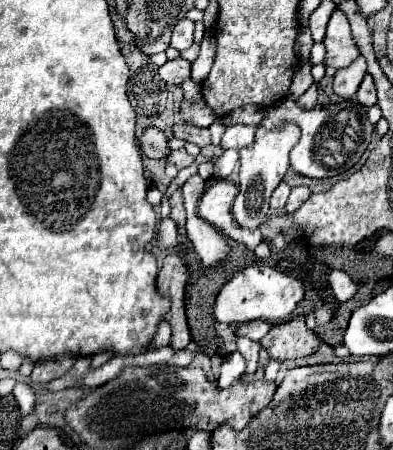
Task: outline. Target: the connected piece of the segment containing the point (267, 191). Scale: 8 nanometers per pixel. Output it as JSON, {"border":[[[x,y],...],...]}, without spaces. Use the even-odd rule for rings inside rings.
{"border":[[[282,122],[282,126],[274,126],[274,130],[264,128],[262,124],[256,126],[256,138],[252,146],[246,146],[240,150],[240,184],[238,184],[238,196],[234,202],[234,220],[244,228],[258,228],[268,218],[268,200],[272,190],[282,182],[290,162],[288,154],[292,146],[298,142],[300,130],[292,122]]]}

